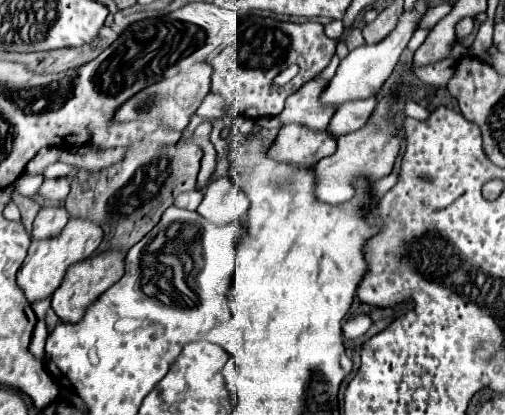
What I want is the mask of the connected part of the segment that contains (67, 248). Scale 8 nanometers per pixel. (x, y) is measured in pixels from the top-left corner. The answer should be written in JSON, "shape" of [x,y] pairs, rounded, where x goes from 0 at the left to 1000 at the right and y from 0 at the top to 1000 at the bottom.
{"shape":[[[139,525],[115,569],[91,573],[91,578],[67,573],[55,598],[55,617],[36,651],[36,689],[48,699],[51,718],[59,728],[71,728],[71,723],[103,713],[107,699],[119,689],[119,680],[131,660],[131,646],[139,636],[150,636],[150,631],[182,617],[190,607],[190,598],[198,593],[202,569],[206,569],[206,559],[190,535],[166,530],[166,525]]]}

